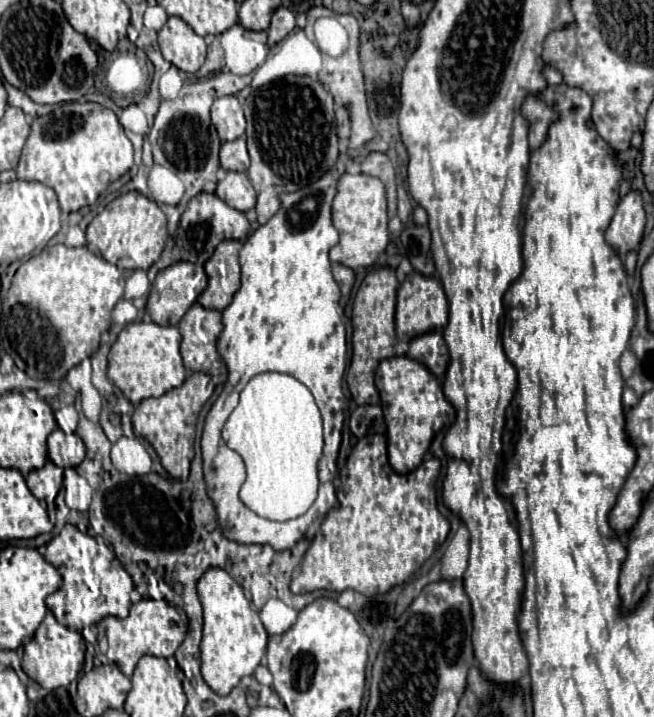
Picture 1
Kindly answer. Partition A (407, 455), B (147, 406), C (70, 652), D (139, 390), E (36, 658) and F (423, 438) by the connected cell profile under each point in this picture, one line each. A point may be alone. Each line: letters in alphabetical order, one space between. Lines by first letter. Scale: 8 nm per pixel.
A F
B
C E
D

